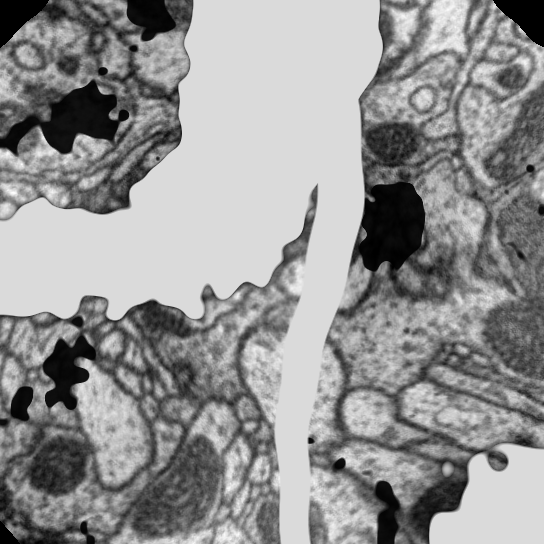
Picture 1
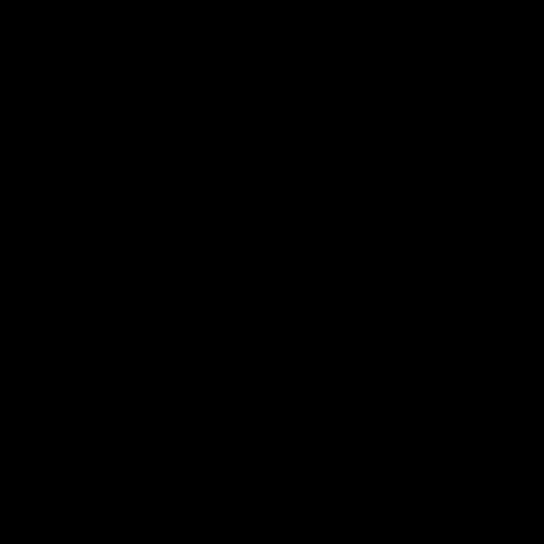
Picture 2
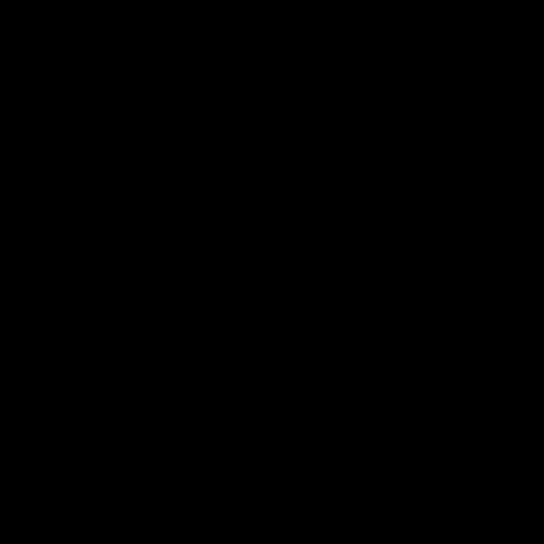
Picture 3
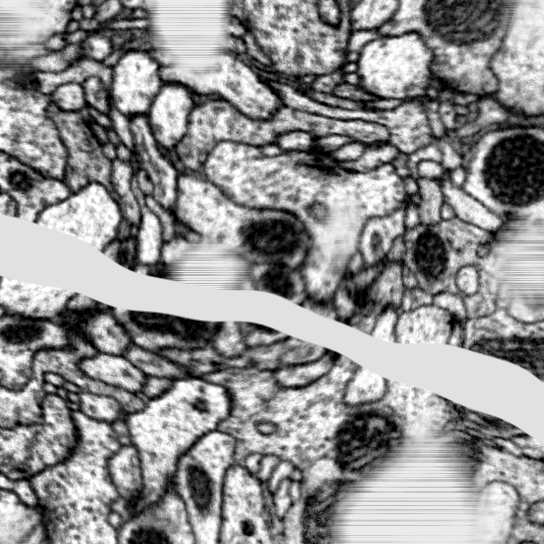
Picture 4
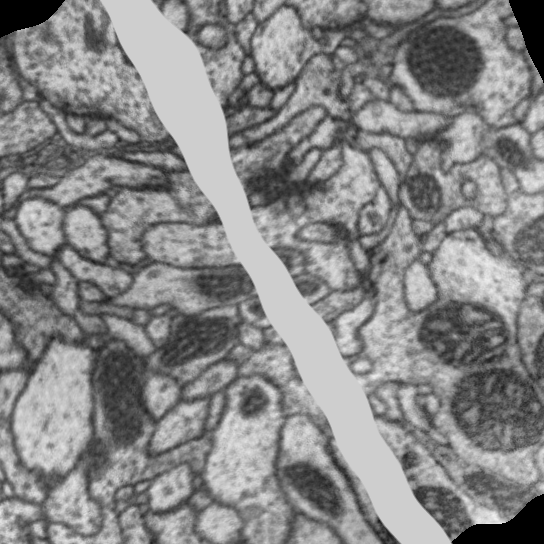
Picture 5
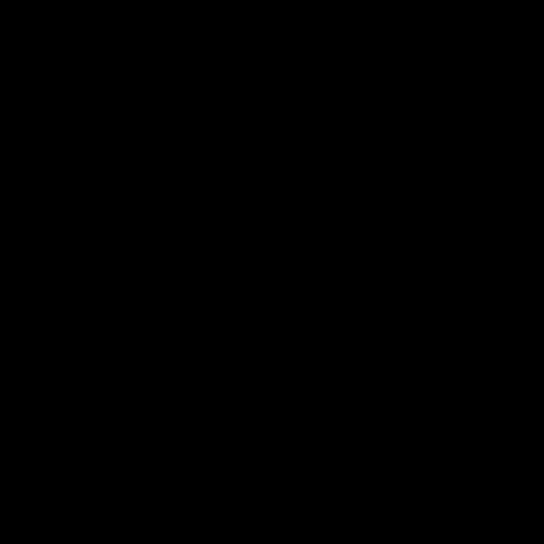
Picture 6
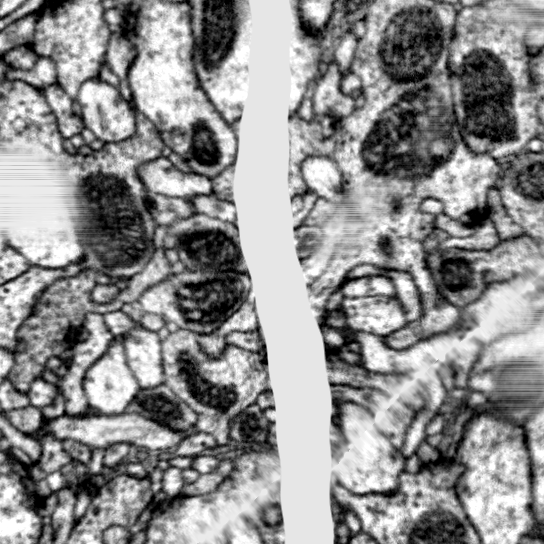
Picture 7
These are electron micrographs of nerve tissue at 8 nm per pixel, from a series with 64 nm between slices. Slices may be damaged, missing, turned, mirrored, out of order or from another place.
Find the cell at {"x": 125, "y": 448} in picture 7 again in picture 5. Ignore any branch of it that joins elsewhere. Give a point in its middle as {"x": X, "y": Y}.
{"x": 44, "y": 181}

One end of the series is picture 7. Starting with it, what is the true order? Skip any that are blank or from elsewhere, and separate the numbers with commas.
7, 5, 4, 1

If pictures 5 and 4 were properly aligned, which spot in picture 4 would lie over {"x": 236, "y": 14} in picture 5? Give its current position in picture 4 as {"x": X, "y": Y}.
{"x": 361, "y": 17}

